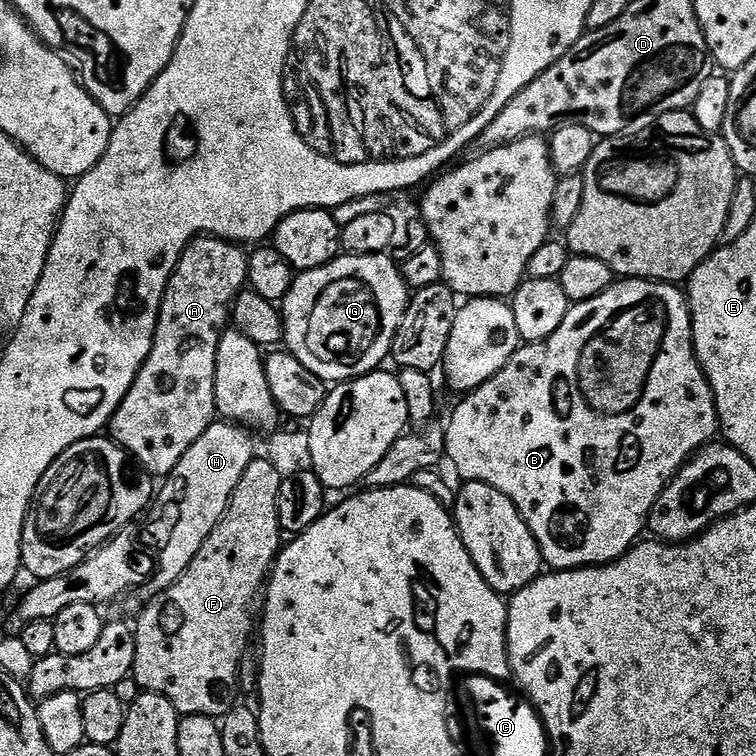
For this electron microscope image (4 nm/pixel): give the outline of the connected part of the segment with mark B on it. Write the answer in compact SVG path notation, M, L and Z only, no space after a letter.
M620 278L602 290L598 298L572 304L566 318L562 318L562 326L558 326L548 340L525 343L517 348L506 366L494 374L494 378L482 382L482 386L467 393L461 400L464 401L453 410L444 428L447 459L452 459L461 481L477 480L486 486L494 486L494 490L502 490L502 494L518 506L518 514L522 514L526 526L530 526L538 542L541 561L552 570L611 564L619 556L625 556L629 548L641 539L640 531L645 531L650 510L662 490L718 432L714 394L700 368L696 348L692 345L692 312L688 309L687 295L675 284L658 284L655 280Z

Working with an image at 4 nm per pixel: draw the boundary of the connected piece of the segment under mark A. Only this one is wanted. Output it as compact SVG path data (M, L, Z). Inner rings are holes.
M201 236L189 244L185 252L181 254L179 262L176 263L174 274L170 278L167 290L164 292L164 301L160 303L160 317L158 318L156 337L152 343L150 354L142 366L142 370L134 378L126 398L122 398L118 410L112 415L110 425L111 439L115 440L144 471L152 473L153 477L166 478L169 476L174 470L174 466L178 466L178 462L182 462L182 454L186 454L186 450L190 450L190 446L194 446L194 442L198 442L198 438L202 438L202 434L206 434L206 430L217 419L218 413L216 411L216 399L214 398L216 355L218 354L218 346L220 345L222 334L233 319L236 299L238 299L241 292L245 291L248 284L248 258L249 253L241 245L231 240L218 240L214 236Z

